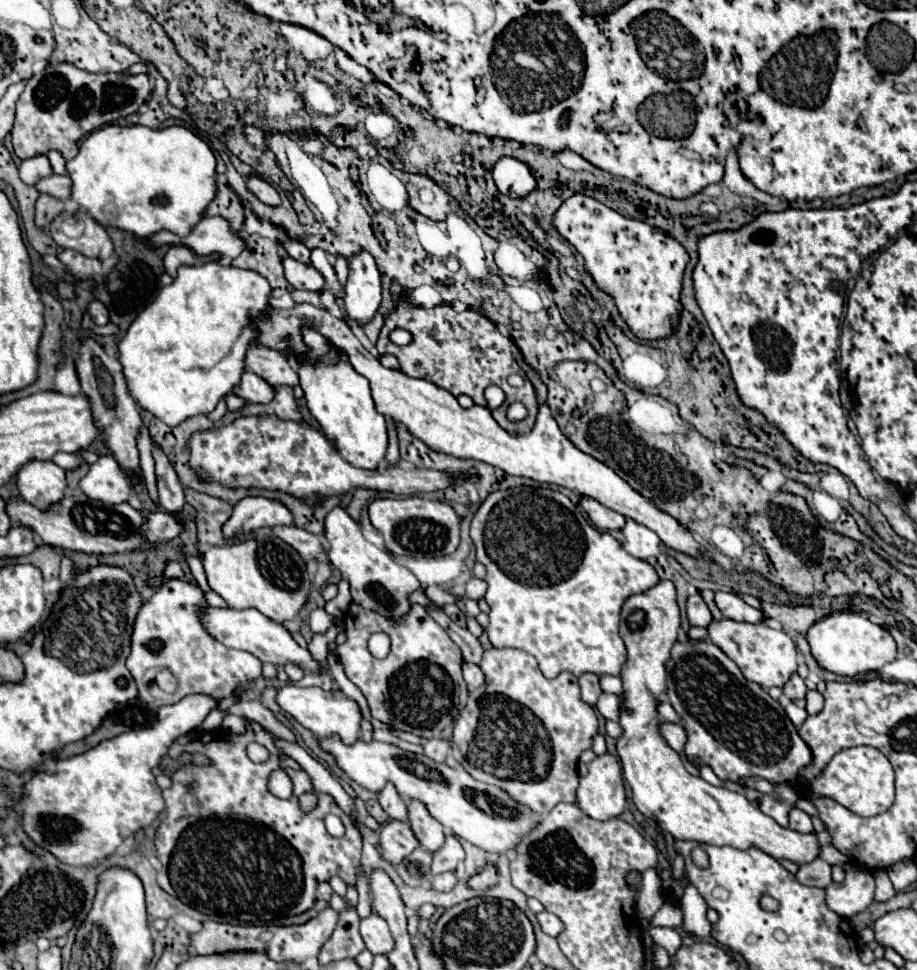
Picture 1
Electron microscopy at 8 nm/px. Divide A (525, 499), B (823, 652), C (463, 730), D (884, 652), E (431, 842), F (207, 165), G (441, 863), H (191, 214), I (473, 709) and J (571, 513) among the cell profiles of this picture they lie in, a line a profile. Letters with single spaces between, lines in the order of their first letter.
A J
B D
C I
E
F H
G

